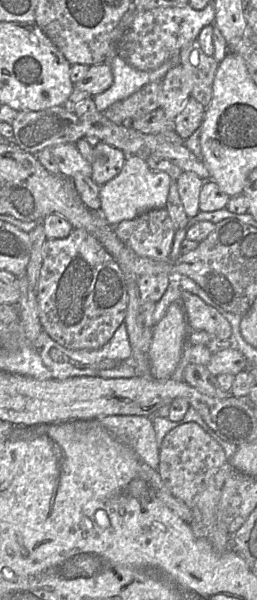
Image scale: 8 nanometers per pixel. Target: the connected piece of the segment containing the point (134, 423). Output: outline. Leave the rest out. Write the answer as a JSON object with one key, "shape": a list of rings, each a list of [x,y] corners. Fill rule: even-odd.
{"shape":[[[189,406],[188,411],[183,419],[177,422],[173,422],[168,418],[161,418],[159,416],[152,418],[150,416],[142,415],[107,415],[100,418],[101,419],[99,420],[101,423],[105,425],[115,437],[125,442],[134,450],[141,462],[144,462],[147,466],[155,470],[158,470],[159,464],[159,445],[161,444],[165,435],[173,428],[188,422],[195,422],[199,424],[203,430],[222,447],[228,459],[235,454],[238,448],[236,445],[220,438],[212,429],[210,429],[202,420],[198,411],[192,406]]]}

